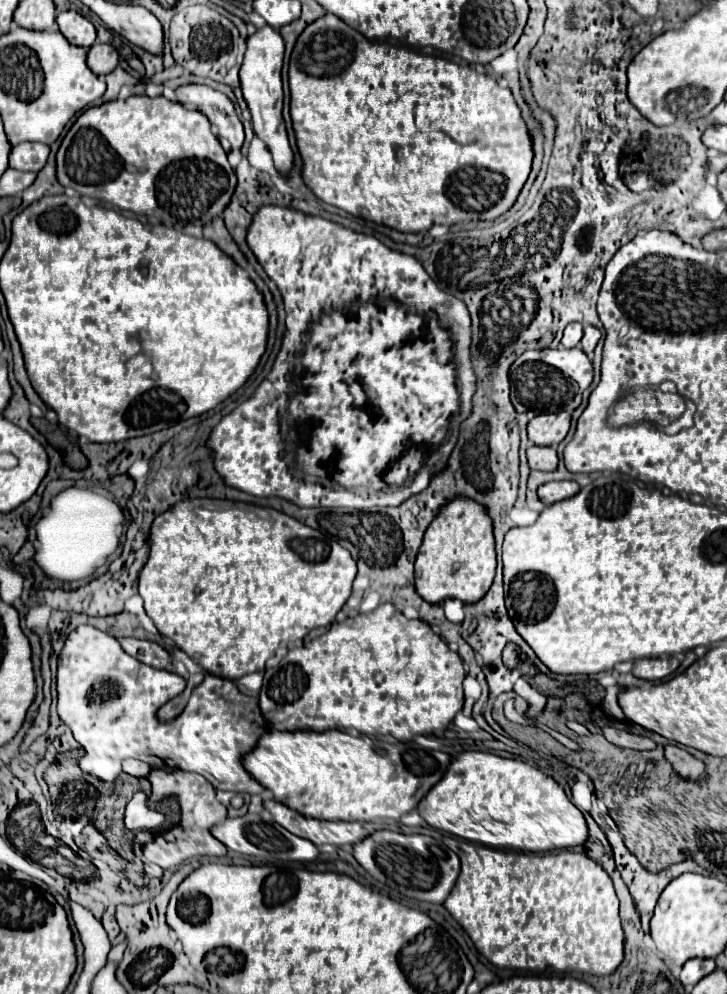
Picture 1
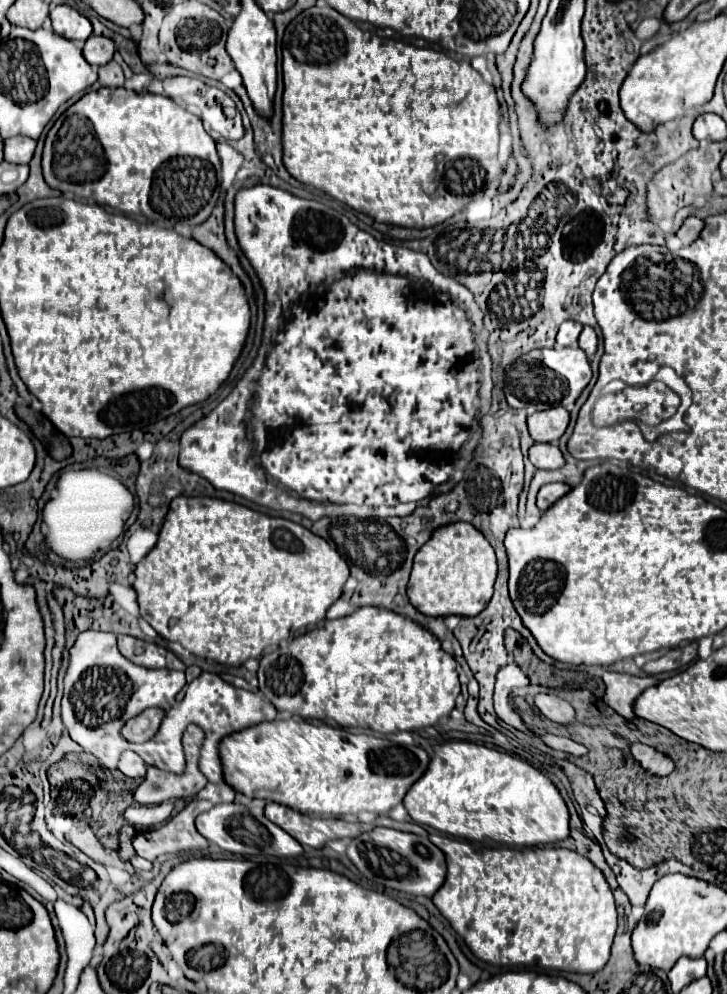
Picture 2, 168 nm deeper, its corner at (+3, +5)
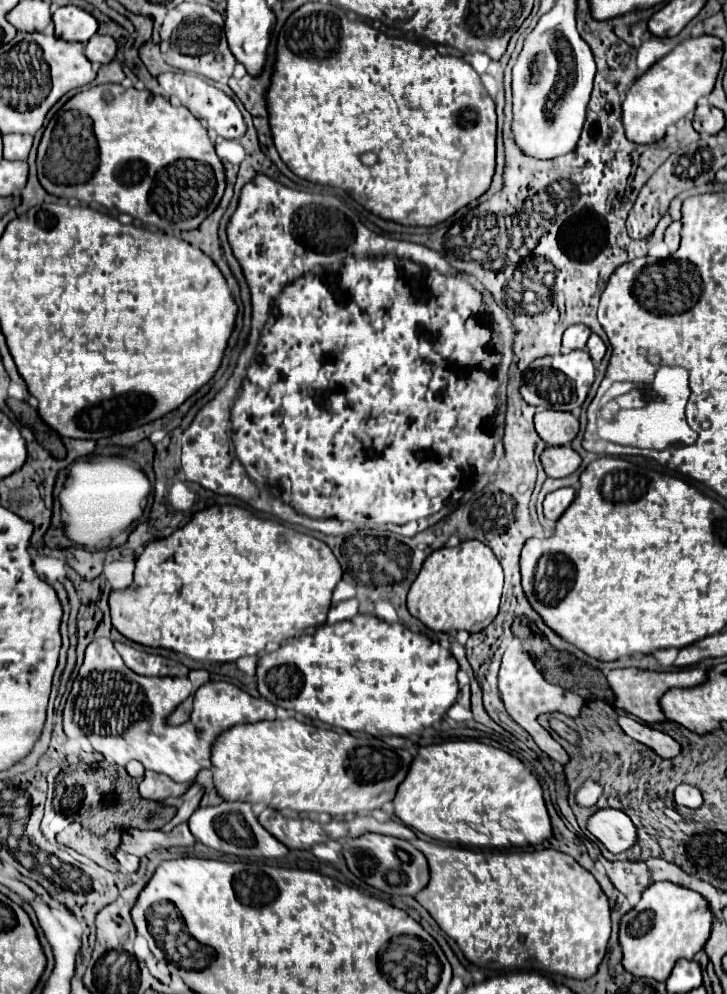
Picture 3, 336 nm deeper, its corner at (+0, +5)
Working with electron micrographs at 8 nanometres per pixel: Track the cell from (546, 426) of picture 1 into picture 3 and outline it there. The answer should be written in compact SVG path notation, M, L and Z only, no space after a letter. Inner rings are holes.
M538 411L534 415L536 431L548 445L568 445L580 431L580 423L572 413Z

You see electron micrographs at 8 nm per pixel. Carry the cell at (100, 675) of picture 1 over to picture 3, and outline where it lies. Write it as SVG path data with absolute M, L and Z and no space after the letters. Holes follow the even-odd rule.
M94 639L88 649L84 663L80 667L78 677L74 679L70 697L64 707L64 733L68 739L80 743L80 747L88 753L100 753L106 759L114 761L116 765L126 765L128 761L136 759L146 769L170 775L178 783L192 783L196 773L204 767L210 767L210 747L216 737L238 725L238 723L252 723L252 721L274 720L275 706L263 697L250 697L242 689L232 683L224 681L210 681L200 687L194 695L194 711L186 725L172 727L164 719L172 715L176 705L180 705L192 693L192 683L188 677L142 677L130 671L120 655L114 651L114 643L110 639Z

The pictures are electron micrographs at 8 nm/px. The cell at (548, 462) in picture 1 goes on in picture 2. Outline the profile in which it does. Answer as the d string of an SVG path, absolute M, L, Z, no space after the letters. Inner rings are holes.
M535 443L529 449L529 461L537 469L559 469L565 463L559 447L551 445L551 443Z

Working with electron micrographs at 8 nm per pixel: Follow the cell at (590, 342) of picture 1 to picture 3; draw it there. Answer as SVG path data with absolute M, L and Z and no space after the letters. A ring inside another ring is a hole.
M592 333L590 339L588 339L588 353L590 353L590 357L596 363L600 363L604 359L604 355L606 355L606 345L604 345L604 341L596 333Z

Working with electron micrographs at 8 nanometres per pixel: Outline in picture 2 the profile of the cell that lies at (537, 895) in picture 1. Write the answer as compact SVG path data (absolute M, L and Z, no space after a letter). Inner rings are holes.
M431 833L429 839L439 845L447 857L447 879L435 893L433 903L451 927L465 939L475 957L499 967L539 965L543 969L575 973L597 973L605 967L617 931L617 911L609 883L587 857L571 849L555 847L489 848L445 837L441 833Z

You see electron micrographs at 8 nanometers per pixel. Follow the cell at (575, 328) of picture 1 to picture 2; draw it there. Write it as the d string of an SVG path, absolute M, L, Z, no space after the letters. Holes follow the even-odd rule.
M565 321L565 323L559 327L559 333L557 333L557 345L559 345L559 347L575 345L581 329L583 329L581 323L577 323L577 321Z

